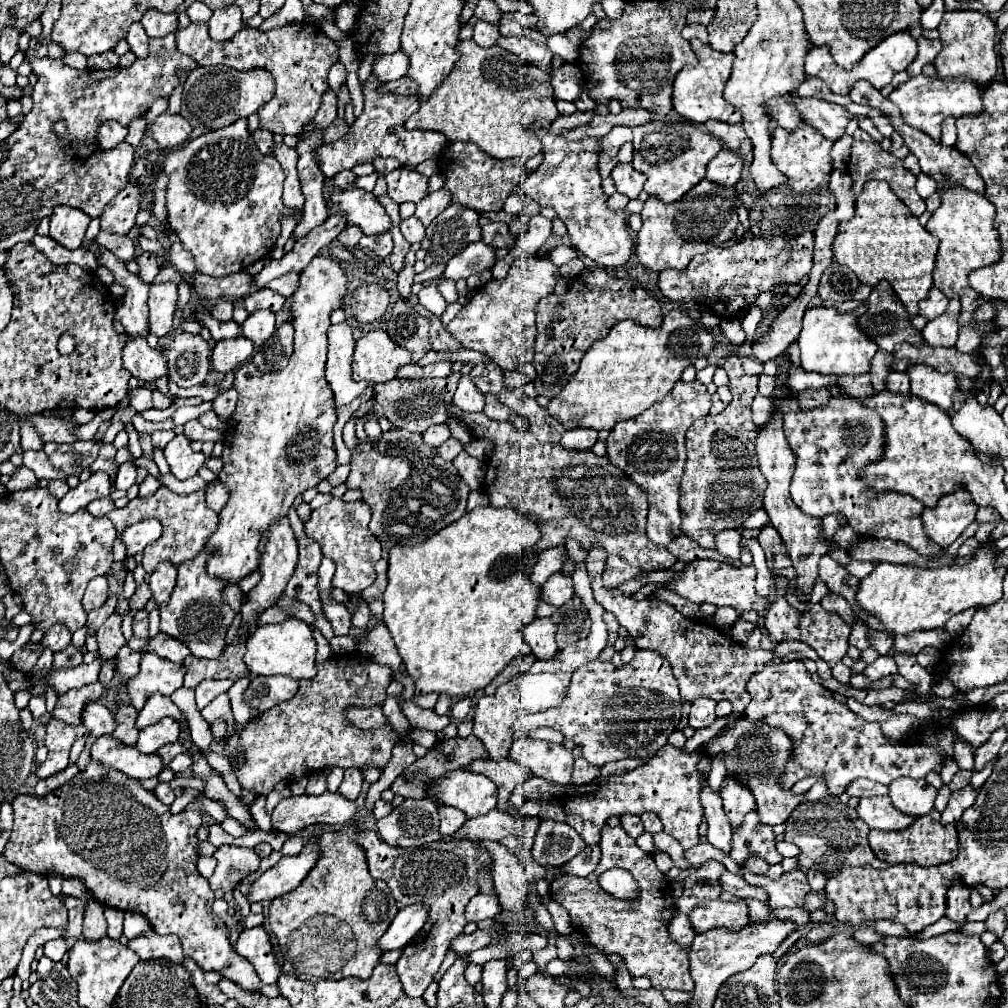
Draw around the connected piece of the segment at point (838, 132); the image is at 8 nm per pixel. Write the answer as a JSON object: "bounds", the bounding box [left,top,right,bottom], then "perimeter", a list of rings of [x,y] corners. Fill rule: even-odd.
{"bounds":[786,94,850,140],"perimeter":[[[788,94],[786,100],[800,110],[804,122],[808,122],[814,130],[822,132],[822,136],[828,140],[838,140],[844,134],[846,124],[850,122],[846,108],[838,104],[822,102],[818,98],[800,98],[792,94]]]}

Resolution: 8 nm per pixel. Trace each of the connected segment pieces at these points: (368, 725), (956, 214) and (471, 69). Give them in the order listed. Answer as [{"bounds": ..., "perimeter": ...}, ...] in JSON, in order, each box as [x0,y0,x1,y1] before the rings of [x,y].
[{"bounds":[346,708,386,730],"perimeter":[[[350,708],[346,712],[346,718],[358,728],[366,728],[366,730],[380,728],[386,724],[386,716],[382,714],[380,708]]]},{"bounds":[926,188,1002,358],"perimeter":[[[950,188],[950,190],[940,192],[940,196],[942,196],[942,206],[936,212],[932,212],[932,216],[926,224],[926,230],[940,240],[940,248],[936,254],[936,268],[934,268],[934,286],[938,290],[942,290],[947,298],[953,297],[954,294],[960,298],[960,302],[962,302],[960,338],[956,342],[956,350],[962,354],[968,354],[972,358],[978,358],[984,348],[982,338],[986,334],[996,332],[998,326],[994,322],[978,322],[978,324],[974,322],[974,312],[978,310],[976,300],[980,298],[980,294],[970,288],[968,276],[976,268],[996,264],[1002,256],[998,230],[994,226],[996,208],[984,196],[970,194],[970,190]]]},{"bounds":[406,40,560,160],"perimeter":[[[460,40],[458,52],[460,60],[456,62],[454,70],[442,80],[440,86],[434,88],[434,92],[428,98],[420,98],[420,108],[406,120],[406,128],[436,130],[442,132],[450,142],[454,140],[474,142],[480,146],[480,150],[498,160],[506,158],[528,160],[536,154],[542,154],[542,142],[538,142],[530,124],[534,124],[536,120],[556,120],[560,116],[552,96],[550,74],[532,66],[530,62],[522,60],[512,52],[506,52],[498,46],[482,48],[474,40]]]}]

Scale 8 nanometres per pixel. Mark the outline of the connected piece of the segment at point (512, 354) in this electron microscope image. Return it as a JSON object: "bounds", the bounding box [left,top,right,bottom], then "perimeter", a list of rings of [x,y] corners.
{"bounds":[446,256,560,372],"perimeter":[[[530,256],[516,260],[508,272],[506,278],[502,280],[490,280],[482,288],[476,290],[472,300],[456,314],[456,318],[446,326],[446,330],[464,344],[464,348],[478,350],[490,354],[490,358],[506,372],[506,370],[516,370],[520,362],[532,362],[534,358],[534,342],[536,342],[536,306],[538,302],[554,292],[554,286],[558,282],[560,270],[558,266],[544,256]]]}

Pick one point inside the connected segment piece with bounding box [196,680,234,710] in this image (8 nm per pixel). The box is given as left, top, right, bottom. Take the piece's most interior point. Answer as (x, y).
(206, 692)

